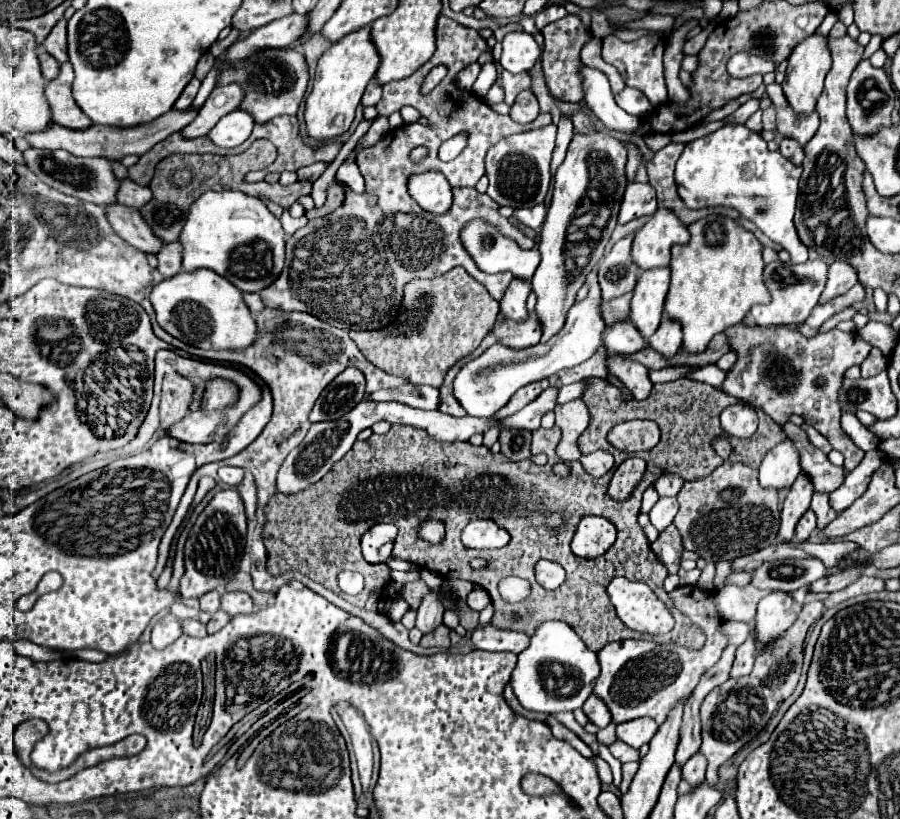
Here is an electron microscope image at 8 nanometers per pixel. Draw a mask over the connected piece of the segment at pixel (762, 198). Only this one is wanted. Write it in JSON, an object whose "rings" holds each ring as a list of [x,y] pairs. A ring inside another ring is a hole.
{"rings":[[[726,125],[712,135],[685,146],[676,163],[674,177],[678,195],[690,209],[724,205],[736,209],[742,217],[756,223],[774,243],[786,249],[794,263],[808,261],[808,249],[794,231],[794,209],[798,199],[798,181],[802,167],[790,163],[780,151],[768,151],[760,133],[744,125]]]}

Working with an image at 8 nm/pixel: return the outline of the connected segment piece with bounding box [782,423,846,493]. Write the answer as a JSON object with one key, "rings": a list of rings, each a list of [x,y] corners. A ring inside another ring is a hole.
{"rings":[[[786,423],[786,427],[782,427],[782,431],[788,435],[788,439],[792,439],[800,451],[800,465],[802,465],[802,473],[812,481],[814,485],[814,493],[832,493],[836,487],[842,485],[846,471],[844,467],[836,467],[828,461],[826,453],[818,451],[806,437],[804,429],[794,425],[794,423]]]}

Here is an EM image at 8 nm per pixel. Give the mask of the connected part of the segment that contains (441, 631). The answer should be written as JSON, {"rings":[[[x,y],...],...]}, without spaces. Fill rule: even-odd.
{"rings":[[[444,625],[436,627],[434,631],[430,633],[424,633],[424,637],[420,639],[420,645],[422,647],[442,647],[442,649],[448,649],[450,647],[450,637],[448,637],[448,629]]]}

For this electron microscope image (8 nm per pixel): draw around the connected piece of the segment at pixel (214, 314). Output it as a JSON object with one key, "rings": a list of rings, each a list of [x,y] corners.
{"rings":[[[210,269],[180,273],[178,277],[164,279],[154,287],[150,301],[154,305],[158,325],[166,333],[194,347],[242,351],[258,337],[256,321],[242,299],[242,291]]]}

